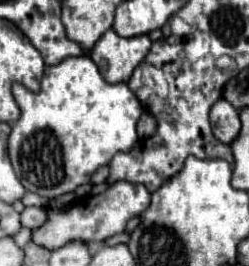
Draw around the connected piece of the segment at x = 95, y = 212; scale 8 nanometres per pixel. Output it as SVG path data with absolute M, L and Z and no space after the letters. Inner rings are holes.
M117 182L109 186L103 194L91 196L83 202L75 202L67 210L47 210L49 222L37 230L33 230L33 242L55 250L61 248L67 242L81 240L81 242L103 242L105 238L119 234L125 230L127 222L135 216L139 216L151 202L151 194L143 184L131 184L131 182Z

